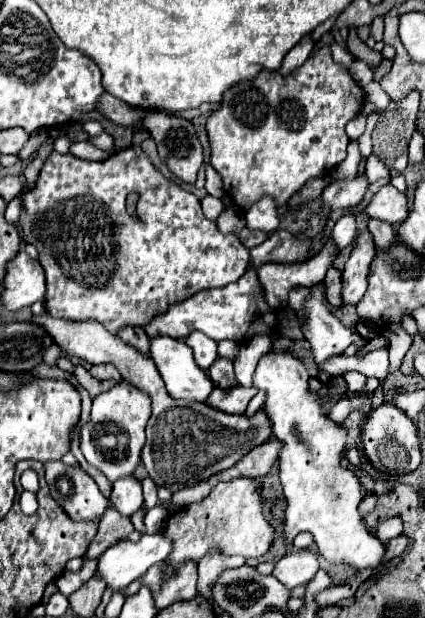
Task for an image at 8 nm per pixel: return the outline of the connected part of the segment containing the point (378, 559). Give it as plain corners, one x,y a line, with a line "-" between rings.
292,353
264,355
258,361
258,367
254,371
254,387
266,391
264,407
272,419
272,433
276,439
280,439
284,443
284,449
280,453
280,481
284,487
284,495
288,499
288,509
286,509
288,521
286,521
284,531
286,531
288,539
292,539
300,531
308,531
314,537
318,555
322,559
326,559
328,563
332,563
332,567
336,571
346,571
346,569
360,571
366,567
376,569
384,561
386,547
374,535
374,531
370,527
366,527
366,523
358,511
358,505
366,497
360,477
354,471
350,471
348,467
340,465
348,429
344,423
334,423
328,417
328,413
324,411
324,397
310,391
308,379
310,379
310,375
308,375
306,367

